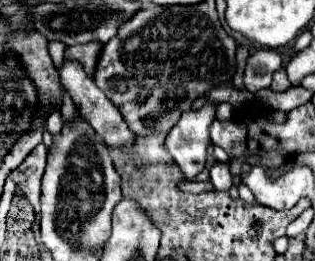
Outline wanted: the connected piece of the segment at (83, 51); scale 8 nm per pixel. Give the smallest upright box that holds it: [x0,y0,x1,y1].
[64,41,102,77]

